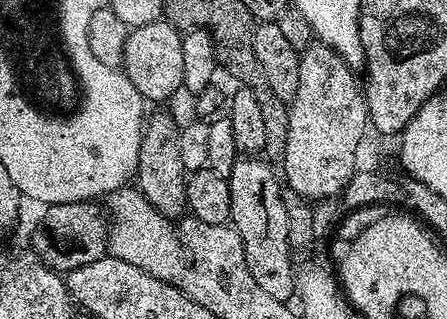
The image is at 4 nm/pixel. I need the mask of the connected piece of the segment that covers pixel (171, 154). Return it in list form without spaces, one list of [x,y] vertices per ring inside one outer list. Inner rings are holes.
[[[156,109],[147,116],[144,132],[140,138],[138,149],[138,165],[134,176],[135,186],[147,197],[154,209],[169,217],[180,217],[185,214],[188,202],[186,201],[186,185],[188,180],[181,156],[181,124],[168,109]]]

